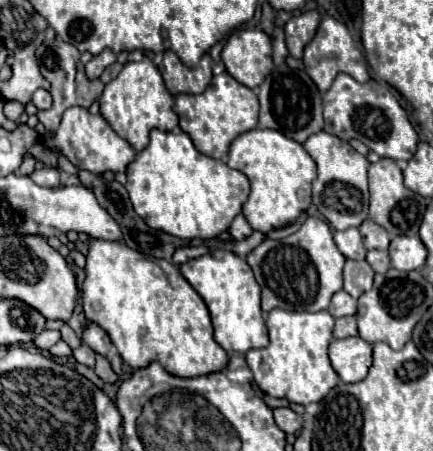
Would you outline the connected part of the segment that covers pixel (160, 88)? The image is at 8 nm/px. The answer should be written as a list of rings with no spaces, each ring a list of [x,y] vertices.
[[[148,58],[124,64],[120,74],[106,84],[100,96],[100,114],[120,138],[132,144],[136,152],[142,152],[148,146],[148,134],[152,128],[170,132],[178,126],[178,116],[172,108],[174,96],[166,90],[158,68]]]

